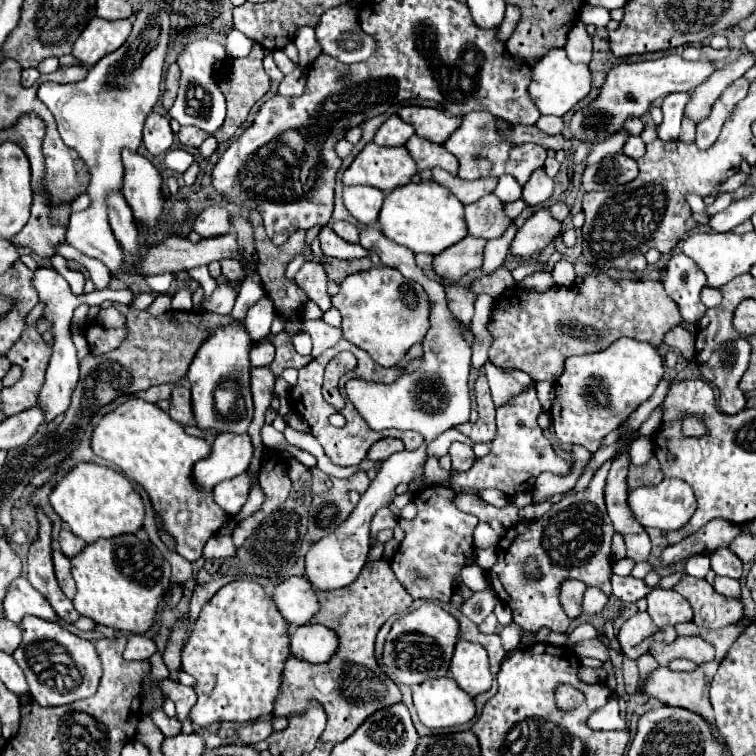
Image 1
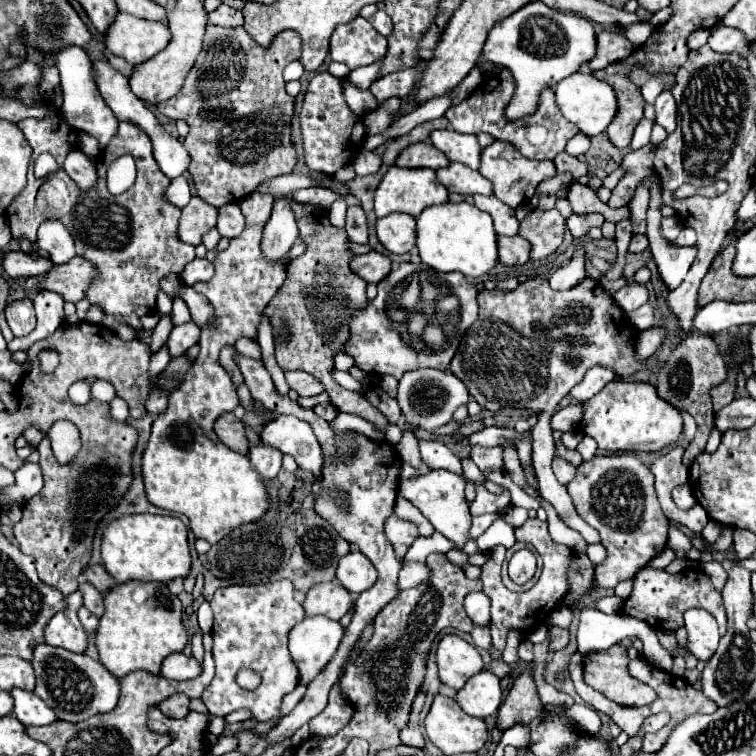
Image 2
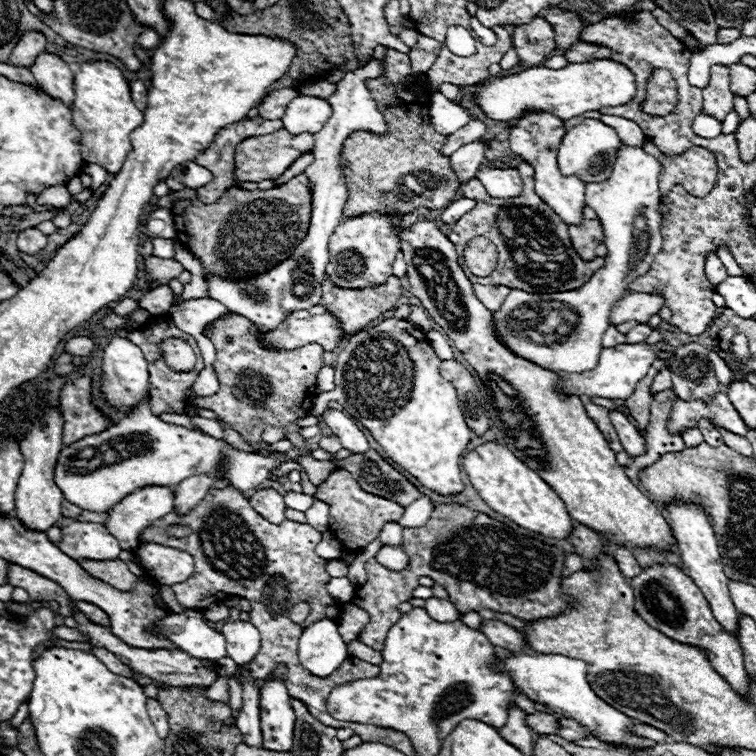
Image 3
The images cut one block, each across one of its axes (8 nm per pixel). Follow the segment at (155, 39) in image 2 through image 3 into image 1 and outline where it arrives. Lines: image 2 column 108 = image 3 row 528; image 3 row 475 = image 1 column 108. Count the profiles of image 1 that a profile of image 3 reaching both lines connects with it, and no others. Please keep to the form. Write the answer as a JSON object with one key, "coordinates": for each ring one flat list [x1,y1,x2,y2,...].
{"coordinates":[[92,18,72,46,72,56,86,66,94,66,106,54,118,50,132,30,132,20]]}

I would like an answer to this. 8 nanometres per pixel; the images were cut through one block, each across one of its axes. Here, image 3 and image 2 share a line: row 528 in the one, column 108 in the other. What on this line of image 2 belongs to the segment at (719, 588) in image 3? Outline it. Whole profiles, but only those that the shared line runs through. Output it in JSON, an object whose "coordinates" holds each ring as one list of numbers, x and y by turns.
{"coordinates":[[48,644,34,646,32,666,36,672,36,690,60,720,82,722,94,714,112,712,120,698,120,682,96,660,86,654,74,654,64,648,52,648]]}

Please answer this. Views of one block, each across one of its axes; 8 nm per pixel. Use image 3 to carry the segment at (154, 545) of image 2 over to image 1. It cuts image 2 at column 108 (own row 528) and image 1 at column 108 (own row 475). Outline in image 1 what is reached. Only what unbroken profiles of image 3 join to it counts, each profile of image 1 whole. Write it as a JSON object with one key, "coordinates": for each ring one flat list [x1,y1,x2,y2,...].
{"coordinates":[[78,462,68,474,64,474,64,478,50,492,50,504,54,512,68,524,68,528,86,540,86,544,92,544,98,538,136,532,144,518,142,498,134,492,128,478,108,466,90,462]]}

